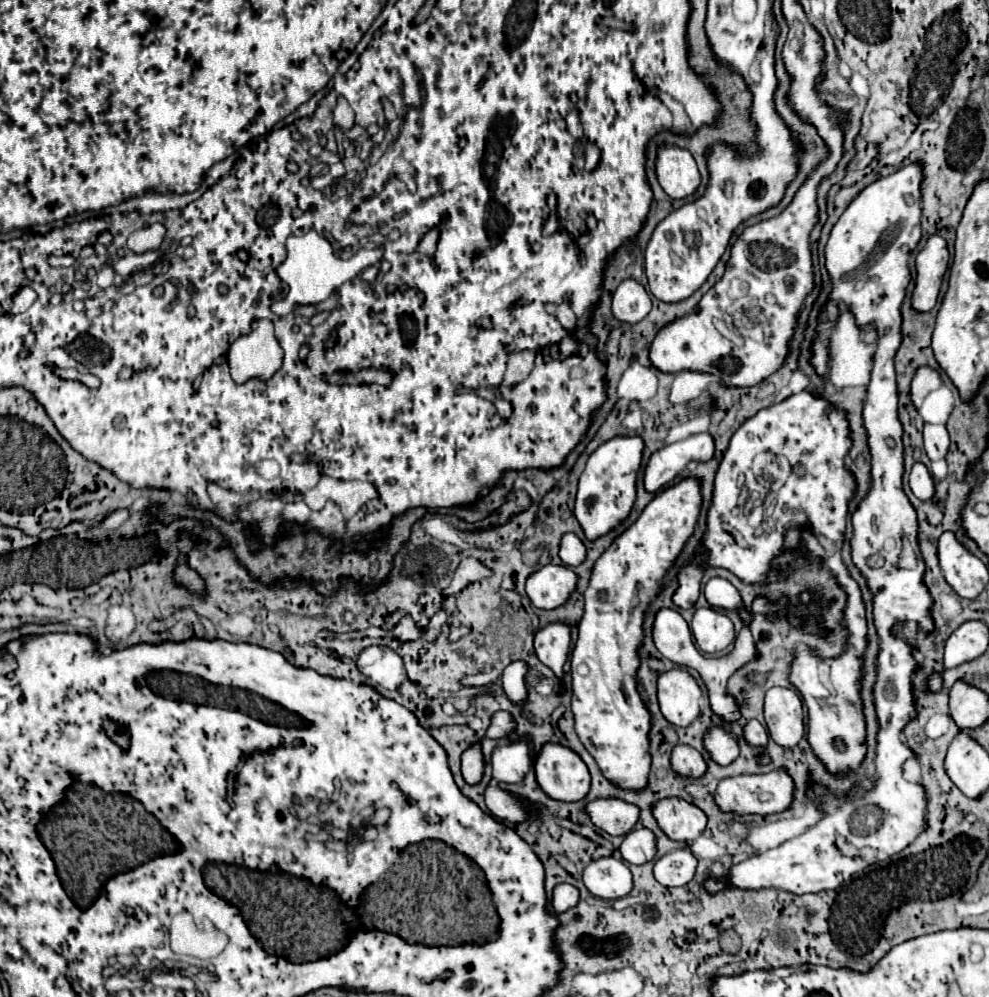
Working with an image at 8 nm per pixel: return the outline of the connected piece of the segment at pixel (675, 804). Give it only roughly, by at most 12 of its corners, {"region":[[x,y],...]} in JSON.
{"region":[[679,797],[663,799],[653,815],[665,835],[691,843],[707,815]]}

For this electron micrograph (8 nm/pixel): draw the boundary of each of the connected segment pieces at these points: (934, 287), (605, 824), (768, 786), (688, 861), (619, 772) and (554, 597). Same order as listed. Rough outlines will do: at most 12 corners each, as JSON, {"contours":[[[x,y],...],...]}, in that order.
{"contours":[[[931,235],[917,255],[913,309],[935,307],[947,265],[945,239]],[[621,799],[587,803],[593,825],[609,835],[627,835],[639,807]],[[787,773],[719,781],[713,799],[725,813],[773,815],[789,809]],[[687,849],[657,859],[661,885],[677,887],[693,879],[697,859]],[[699,479],[597,559],[571,653],[575,731],[617,787],[649,783],[643,619],[693,535]],[[545,565],[527,579],[539,609],[557,609],[575,591],[577,575]]]}

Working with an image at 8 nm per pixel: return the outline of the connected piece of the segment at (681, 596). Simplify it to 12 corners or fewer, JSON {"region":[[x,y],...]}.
{"region":[[697,563],[679,571],[677,607],[691,609],[699,597],[701,575]]}

